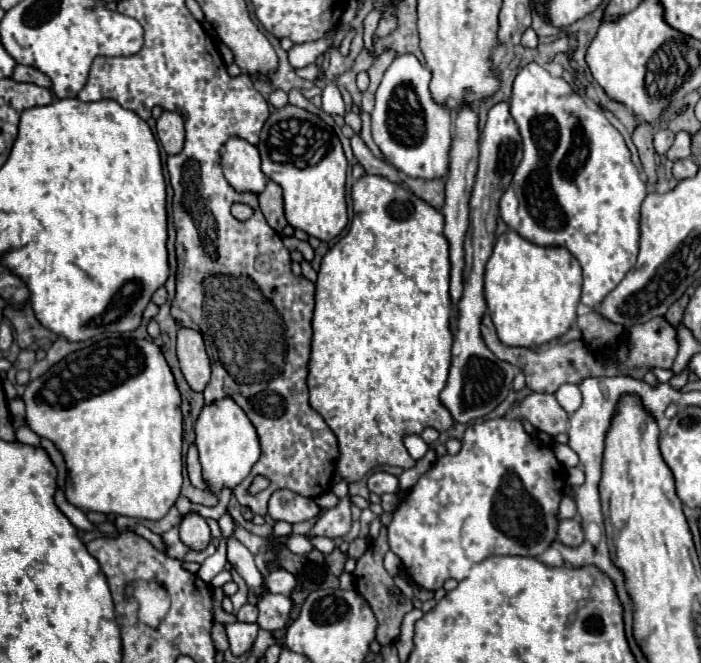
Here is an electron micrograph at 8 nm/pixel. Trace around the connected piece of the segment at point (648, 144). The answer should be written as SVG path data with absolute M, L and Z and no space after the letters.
M638 122L636 130L632 132L632 142L638 148L648 184L656 182L656 160L654 160L656 152L654 152L654 146L652 146L652 132L654 132L654 124L648 124L648 122Z

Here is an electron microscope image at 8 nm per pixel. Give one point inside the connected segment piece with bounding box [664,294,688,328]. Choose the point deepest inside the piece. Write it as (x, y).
(675, 314)

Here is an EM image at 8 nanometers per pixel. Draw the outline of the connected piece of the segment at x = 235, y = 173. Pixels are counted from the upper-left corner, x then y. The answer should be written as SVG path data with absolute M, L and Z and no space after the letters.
M232 136L222 148L222 170L238 192L260 194L268 182L260 170L258 148L238 136Z

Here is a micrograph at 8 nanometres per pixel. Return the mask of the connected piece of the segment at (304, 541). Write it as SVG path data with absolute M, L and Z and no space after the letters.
M290 536L290 538L286 538L282 548L288 548L294 554L306 554L312 550L312 544L306 536Z

